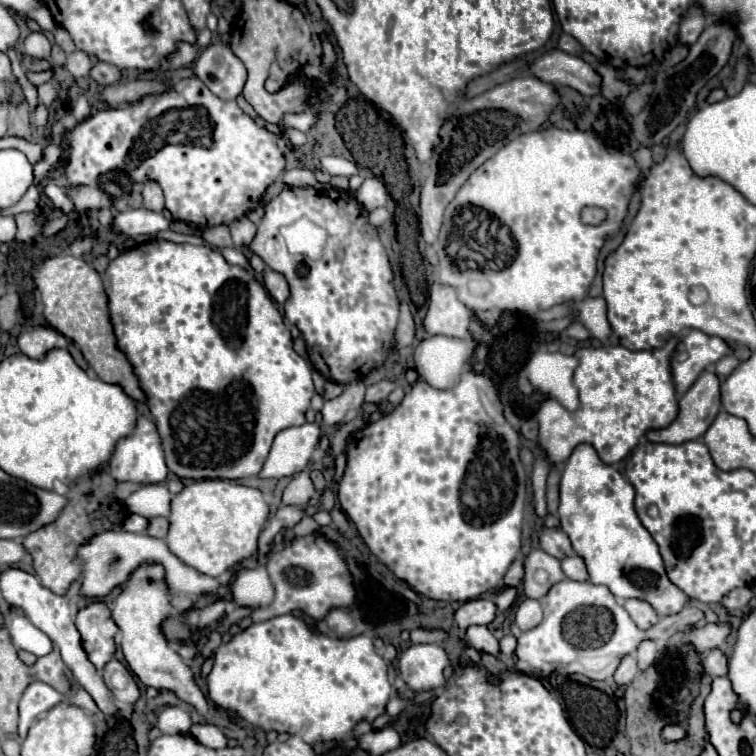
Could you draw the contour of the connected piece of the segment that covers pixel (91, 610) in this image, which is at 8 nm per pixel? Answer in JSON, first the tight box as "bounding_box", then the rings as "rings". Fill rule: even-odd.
{"bounding_box":[75,600,117,670],"rings":[[[95,600],[77,612],[75,626],[81,632],[83,648],[89,660],[97,670],[103,670],[103,666],[115,656],[113,638],[117,634],[117,626],[111,618],[111,610],[105,602]]]}

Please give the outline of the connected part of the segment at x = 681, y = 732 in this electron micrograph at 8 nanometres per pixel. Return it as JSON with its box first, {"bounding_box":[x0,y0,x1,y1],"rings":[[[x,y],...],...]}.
{"bounding_box":[663,724,685,742],"rings":[[[671,724],[667,728],[663,728],[663,738],[667,742],[673,742],[673,740],[681,740],[685,736],[685,726],[679,726],[679,724]]]}

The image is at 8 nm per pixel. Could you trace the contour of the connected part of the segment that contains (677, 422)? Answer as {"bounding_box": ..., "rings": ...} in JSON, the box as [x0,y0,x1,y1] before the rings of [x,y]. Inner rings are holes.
{"bounding_box":[645,372,721,444],"rings":[[[703,372],[695,380],[695,384],[679,398],[677,418],[667,428],[649,430],[645,434],[645,438],[651,440],[651,442],[667,442],[667,444],[683,444],[683,442],[689,442],[689,440],[697,440],[705,434],[709,424],[715,420],[719,406],[721,406],[721,402],[719,402],[719,378],[713,372]]]}

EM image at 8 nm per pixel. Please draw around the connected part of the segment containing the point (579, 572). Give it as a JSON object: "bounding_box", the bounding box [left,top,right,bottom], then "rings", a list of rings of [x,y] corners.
{"bounding_box":[561,556,589,582],"rings":[[[569,556],[569,558],[561,560],[561,568],[569,580],[575,580],[575,582],[587,582],[589,580],[587,568],[579,556]]]}

